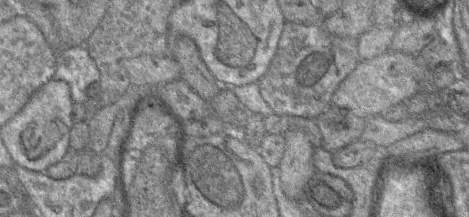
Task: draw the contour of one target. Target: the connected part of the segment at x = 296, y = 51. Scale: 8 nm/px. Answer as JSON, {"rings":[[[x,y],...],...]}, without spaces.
{"rings":[[[285,21],[276,53],[266,73],[257,82],[260,94],[273,112],[280,116],[298,116],[316,119],[330,104],[339,83],[360,62],[358,38],[345,38],[329,34],[321,24],[304,25]]]}

